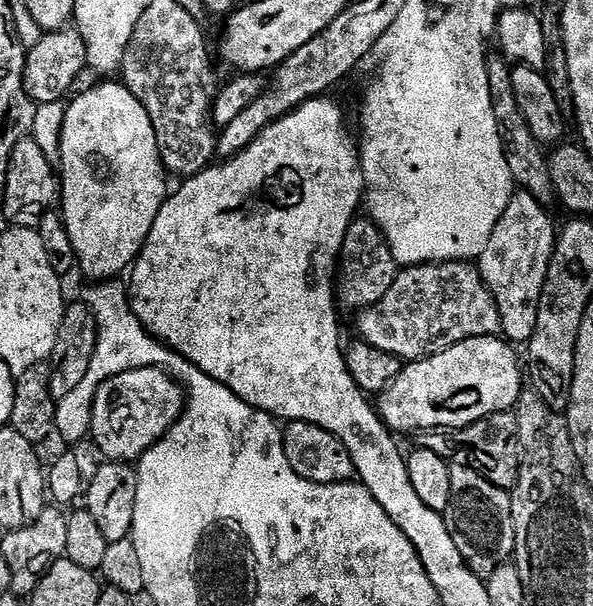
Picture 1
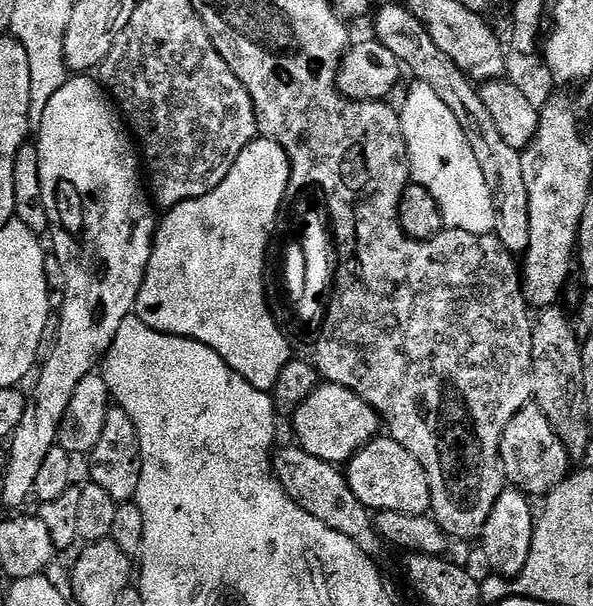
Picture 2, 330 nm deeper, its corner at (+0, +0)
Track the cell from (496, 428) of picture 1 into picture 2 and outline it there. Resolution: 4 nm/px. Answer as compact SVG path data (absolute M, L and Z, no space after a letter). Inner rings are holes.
M530 402L526 406L522 406L522 410L518 410L518 414L514 414L514 418L510 418L510 426L506 426L500 439L500 467L511 487L519 488L521 492L532 498L543 497L560 485L563 480L568 479L570 475L568 463L570 463L570 457L566 446L558 438L558 434L554 434L546 414L542 414L542 410L536 403Z

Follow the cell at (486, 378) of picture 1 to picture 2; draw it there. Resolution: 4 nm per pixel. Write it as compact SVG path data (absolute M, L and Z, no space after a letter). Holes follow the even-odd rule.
M327 382L321 383L310 398L303 400L291 416L292 428L296 431L295 443L304 448L306 454L337 466L347 465L358 450L377 439L379 432L376 431L382 428L380 415L365 400L358 398L358 394Z

